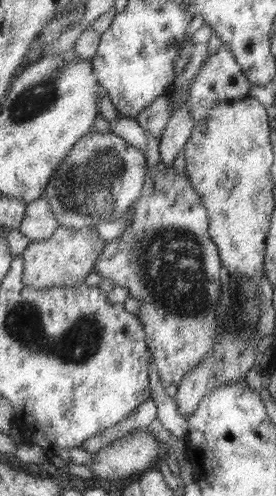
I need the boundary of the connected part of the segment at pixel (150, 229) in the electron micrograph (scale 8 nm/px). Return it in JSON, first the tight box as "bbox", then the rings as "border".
{"bbox":[94,160,225,385],"border":[[[161,160],[157,166],[148,167],[144,191],[127,213],[127,228],[117,240],[104,246],[94,269],[102,278],[111,279],[115,285],[126,287],[129,296],[139,300],[138,317],[147,332],[153,364],[165,384],[180,385],[187,373],[199,366],[211,353],[219,334],[217,303],[222,294],[221,280],[225,270],[219,247],[211,238],[208,210],[186,171],[180,175],[176,173],[176,167],[166,166]]]}

